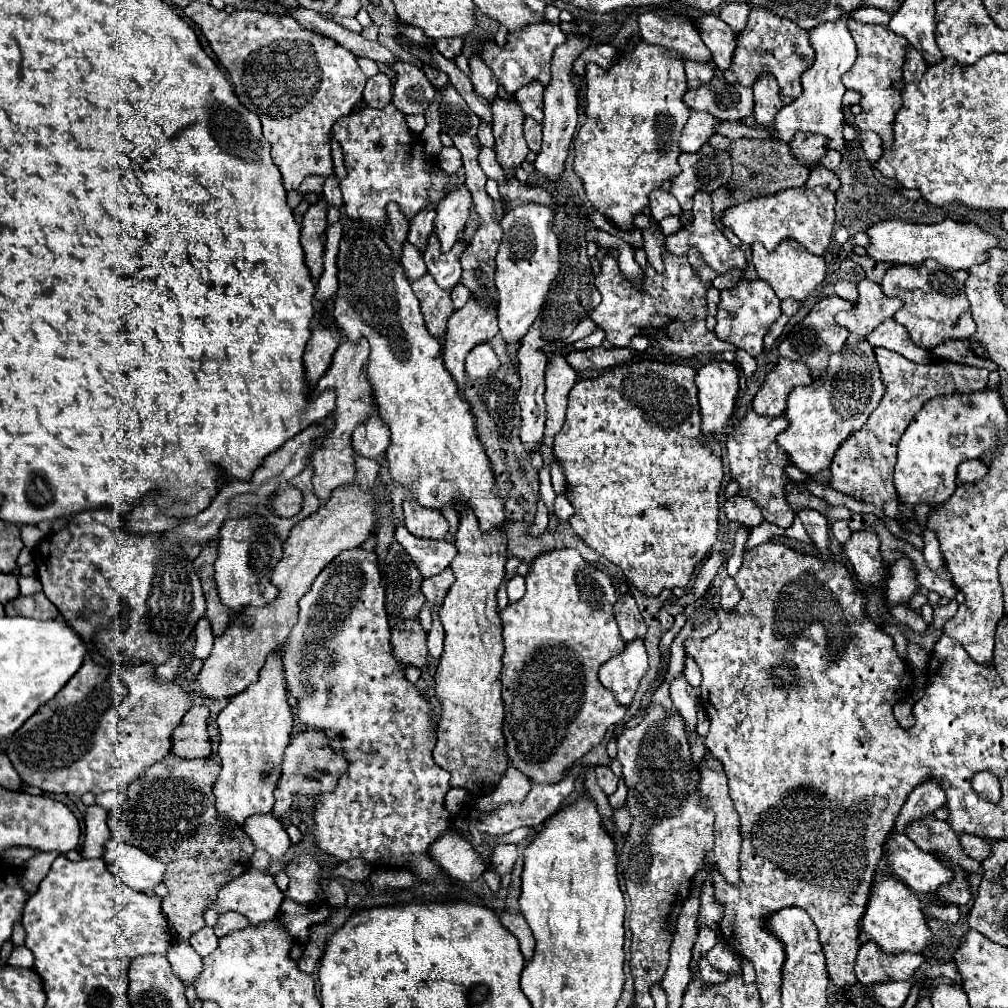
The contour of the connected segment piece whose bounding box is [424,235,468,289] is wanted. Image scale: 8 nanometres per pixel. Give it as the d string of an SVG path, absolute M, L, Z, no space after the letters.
M432 235L430 241L428 241L428 247L426 247L426 267L428 267L428 273L438 281L438 285L442 289L452 289L458 285L460 281L460 273L462 273L462 267L460 267L460 255L462 251L466 249L468 243L464 243L462 239L454 245L454 249L450 253L442 253L440 251L440 243L438 239Z

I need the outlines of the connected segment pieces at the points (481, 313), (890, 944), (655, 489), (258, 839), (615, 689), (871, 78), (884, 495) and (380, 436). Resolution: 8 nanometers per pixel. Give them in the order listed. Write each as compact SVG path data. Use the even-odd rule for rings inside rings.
M474 297L466 301L466 305L454 311L448 319L446 329L446 347L444 347L444 365L458 383L460 391L464 389L466 373L464 359L472 347L482 341L490 341L498 335L496 307L482 307Z
M878 871L874 877L872 895L868 901L866 915L862 919L862 929L866 937L878 943L878 947L886 953L922 953L932 939L932 931L926 925L918 895L910 887L906 887L898 877L888 875L884 871Z
M644 359L640 363L632 363L626 367L624 365L614 367L592 379L582 379L572 387L568 395L568 411L566 411L564 427L554 437L554 453L556 459L562 463L566 475L564 495L574 507L574 515L570 517L572 531L596 553L604 555L608 561L618 565L626 575L626 579L644 595L656 597L662 589L674 589L674 587L686 589L686 585L694 575L694 569L706 559L718 537L718 491L722 485L724 469L722 469L718 441L714 437L704 437L704 433L700 431L700 409L696 397L698 389L694 385L694 375L696 369L686 363L660 363L660 361Z
M254 815L246 821L244 833L252 839L256 849L266 851L272 859L284 855L290 847L290 837L274 815Z
M640 639L628 643L622 651L622 655L616 655L614 659L608 659L600 667L600 683L602 687L610 689L620 705L630 705L634 691L642 679L642 675L648 671L648 659L646 649Z
M848 19L848 31L852 33L852 39L858 49L858 57L854 67L842 75L842 83L846 89L854 89L862 95L860 107L862 111L854 117L854 125L864 131L876 131L884 147L890 147L892 143L892 121L896 117L896 111L902 105L900 91L892 87L896 79L902 79L902 65L904 65L904 53L906 53L906 41L904 37L898 37L894 31L890 31L884 25L866 25L860 21Z
M876 347L876 359L880 363L882 381L886 385L886 395L876 407L874 415L870 415L868 423L848 441L842 443L838 449L830 473L832 473L832 487L854 497L857 501L872 503L880 507L888 517L898 515L900 499L894 489L894 465L896 465L896 445L914 415L922 409L922 405L934 397L942 395L966 395L982 391L988 385L988 369L958 365L952 361L934 361L928 365L918 365L900 353L894 353L884 347Z
M372 409L372 415L360 423L352 433L352 447L358 455L380 461L390 445L390 433L382 417L378 417L378 409Z

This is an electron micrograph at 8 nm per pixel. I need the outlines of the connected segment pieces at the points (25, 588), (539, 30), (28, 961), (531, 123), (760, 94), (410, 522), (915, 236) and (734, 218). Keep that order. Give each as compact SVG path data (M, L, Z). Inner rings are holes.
M22 576L18 577L20 594L22 596L33 595L42 592L42 584L35 576Z
M542 21L526 25L526 29L520 29L518 33L510 33L504 47L496 45L494 39L486 39L480 45L480 57L492 69L496 81L506 89L506 93L514 95L522 85L528 85L530 81L540 81L542 85L550 83L550 59L554 49L564 41L566 35L560 31L558 25Z
M25 946L14 947L10 955L7 965L13 967L32 967L34 964L34 956L32 952Z
M526 117L526 121L524 121L524 139L528 141L530 151L534 151L534 153L540 151L540 143L542 143L542 125L536 123L532 117Z
M762 73L754 83L754 119L758 125L774 129L774 115L782 109L780 87L772 73Z
M406 499L402 503L404 509L404 527L422 539L434 539L434 541L442 541L446 539L448 533L448 521L442 517L442 513L438 509L426 509L422 505L418 505L418 501L414 499Z
M944 219L942 223L922 225L922 223L906 223L906 221L882 221L870 225L866 229L870 243L866 245L866 255L876 261L890 261L890 263L906 263L906 265L920 265L924 259L936 259L938 263L950 269L970 269L976 263L986 261L986 251L998 247L998 239L990 233L982 231L976 225L956 223L954 219Z
M790 187L778 193L754 197L750 201L724 209L722 223L742 243L748 243L748 245L760 241L766 249L776 249L776 245L782 243L784 239L796 239L810 253L822 255L834 233L834 203L836 203L836 195L830 189Z

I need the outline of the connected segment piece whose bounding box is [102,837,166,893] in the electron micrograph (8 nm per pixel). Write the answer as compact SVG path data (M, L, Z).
M114 837L106 843L106 853L102 859L112 875L142 893L148 893L162 883L162 875L166 871L166 865L156 857L150 857L142 849L128 843L114 841Z

